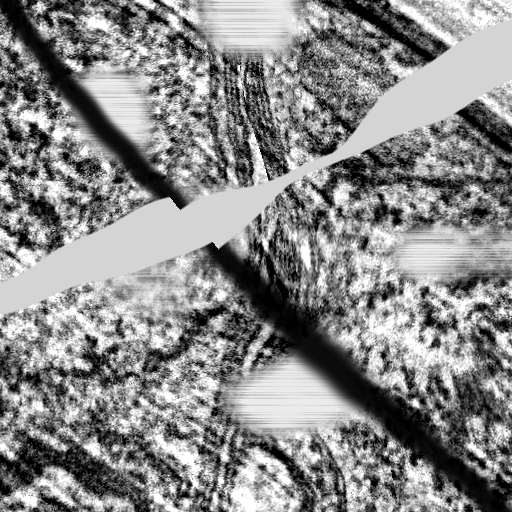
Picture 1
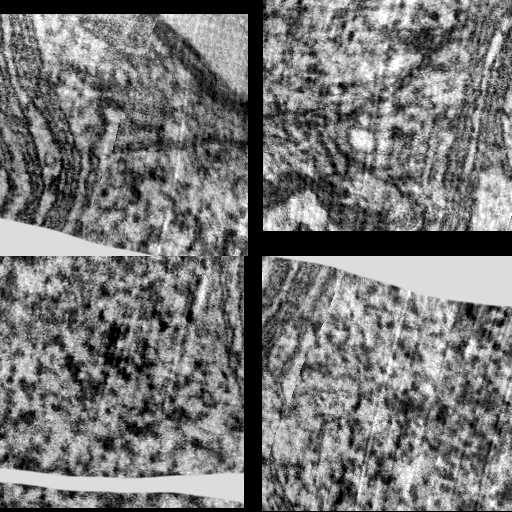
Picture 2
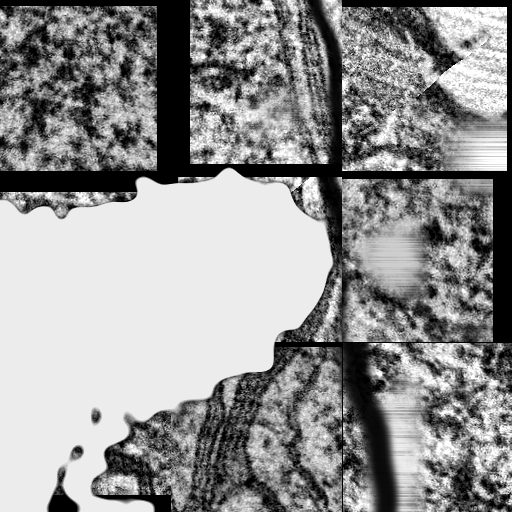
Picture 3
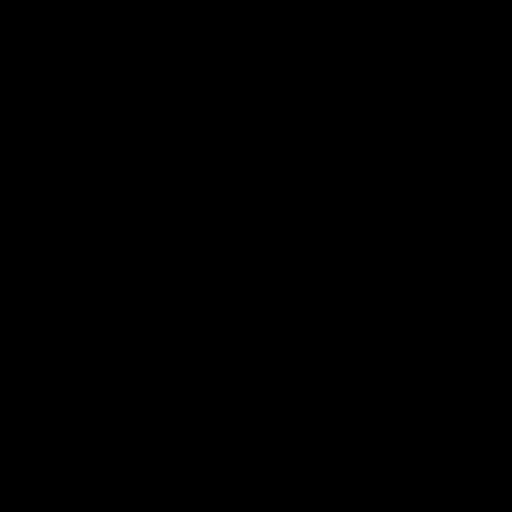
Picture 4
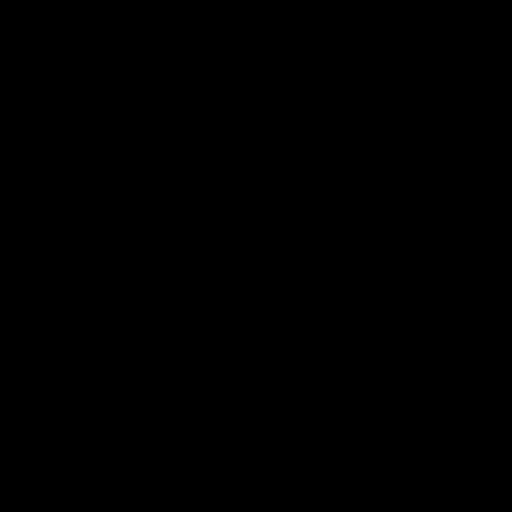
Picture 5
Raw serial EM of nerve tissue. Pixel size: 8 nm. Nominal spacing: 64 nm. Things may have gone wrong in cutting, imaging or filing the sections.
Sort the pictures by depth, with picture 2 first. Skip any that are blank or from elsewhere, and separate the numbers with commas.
2, 1, 3

